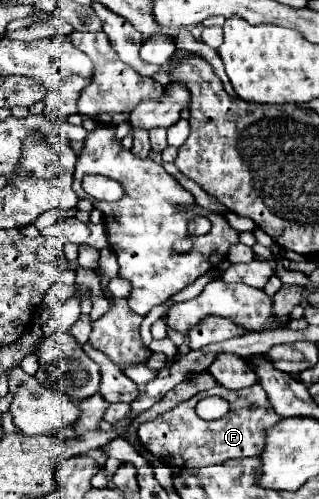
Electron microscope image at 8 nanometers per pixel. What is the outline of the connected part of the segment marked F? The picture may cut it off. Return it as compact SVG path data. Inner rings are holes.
M253 384L245 390L225 390L223 386L215 386L205 394L199 392L193 398L181 402L173 410L157 416L151 422L139 426L139 442L145 450L157 456L165 466L171 468L201 468L222 464L231 458L245 458L245 456L259 456L265 450L265 430L281 422L281 416L269 406L267 394L259 384ZM205 396L221 396L231 402L231 410L221 420L205 422L195 414L195 404ZM249 404L257 404L257 410L249 410Z

